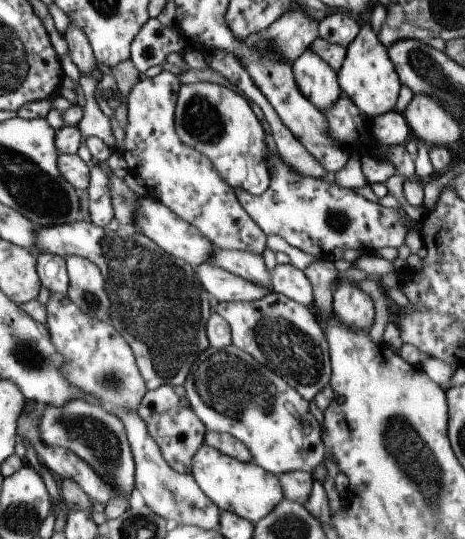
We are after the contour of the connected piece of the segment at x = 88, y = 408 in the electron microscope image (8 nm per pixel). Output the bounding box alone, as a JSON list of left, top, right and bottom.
[37,399,135,522]

